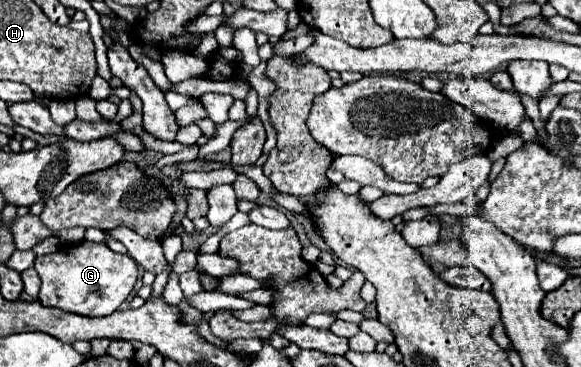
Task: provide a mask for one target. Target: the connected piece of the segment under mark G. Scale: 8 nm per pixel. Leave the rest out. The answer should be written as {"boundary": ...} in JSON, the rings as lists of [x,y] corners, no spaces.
{"boundary":[[[92,241],[62,245],[50,255],[36,257],[34,269],[42,279],[42,289],[38,295],[42,305],[66,309],[70,313],[82,313],[88,317],[102,317],[118,311],[138,279],[136,261],[132,261],[128,255],[114,253],[106,243]]]}

